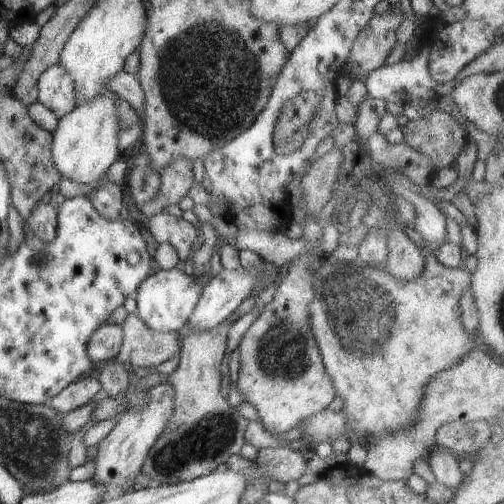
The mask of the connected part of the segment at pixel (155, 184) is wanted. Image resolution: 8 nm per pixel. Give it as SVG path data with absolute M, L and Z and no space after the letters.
M139 154L128 176L132 198L138 206L150 202L160 190L160 173L150 162L147 154Z

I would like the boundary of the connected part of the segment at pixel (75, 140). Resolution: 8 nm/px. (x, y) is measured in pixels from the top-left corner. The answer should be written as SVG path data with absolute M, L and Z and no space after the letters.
M110 90L100 92L98 96L80 102L72 112L54 122L52 160L56 164L60 179L70 178L78 184L99 182L108 168L120 158L120 120L114 96L116 94Z

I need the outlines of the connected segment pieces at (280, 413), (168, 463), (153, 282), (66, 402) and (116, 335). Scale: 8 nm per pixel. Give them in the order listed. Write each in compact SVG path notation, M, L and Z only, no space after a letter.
M316 251L304 252L296 256L291 263L285 275L278 280L278 287L274 297L263 308L261 314L254 320L248 330L244 333L237 350L240 357L240 368L238 390L240 394L256 408L258 418L262 426L270 434L284 434L290 429L300 425L300 422L311 418L315 414L331 408L336 401L336 390L332 384L332 378L325 371L316 338L312 334L310 326L310 314L308 306L314 298L314 288L312 288L312 262L318 262L320 255L316 256Z
M230 316L226 320L214 326L210 330L202 332L188 332L181 339L181 353L178 367L167 376L170 386L174 389L174 410L172 418L168 420L164 427L164 432L154 441L149 448L146 460L142 465L141 472L148 478L160 482L160 485L172 485L179 482L196 480L201 476L206 476L214 471L220 464L228 463L231 456L242 453L246 442L244 431L248 420L246 420L236 407L230 406L228 399L220 393L220 364L226 352L226 341L228 340L228 330L234 324Z
M176 268L170 270L158 270L155 274L148 275L136 292L136 314L150 330L163 333L178 333L188 322L190 314L198 300L205 285L197 278L189 276L187 271Z
M87 375L79 377L76 382L68 383L60 394L52 398L51 406L56 412L67 414L82 406L86 406L90 400L102 393L102 385L96 378L90 378Z
M106 323L96 330L90 337L88 346L86 346L88 358L94 367L116 359L122 341L122 326L119 324Z

